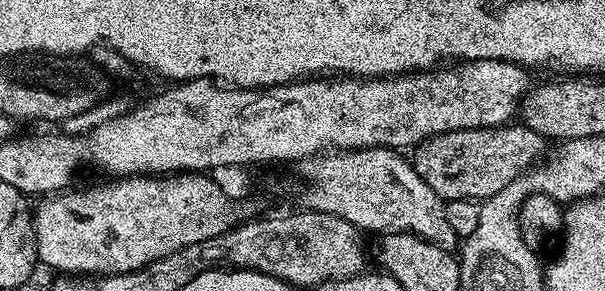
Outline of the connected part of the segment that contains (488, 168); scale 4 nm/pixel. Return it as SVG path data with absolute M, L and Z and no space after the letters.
M521 123L494 125L492 129L462 129L433 135L428 141L414 146L413 164L417 175L421 175L421 179L433 187L433 191L437 191L444 203L482 203L488 197L497 195L497 191L503 187L509 187L513 179L528 172L544 156L543 145L544 137Z

